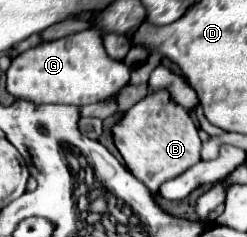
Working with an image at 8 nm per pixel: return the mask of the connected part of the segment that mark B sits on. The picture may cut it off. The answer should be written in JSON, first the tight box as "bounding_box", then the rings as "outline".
{"bounding_box":[112,90,202,194],"outline":[[[154,90],[138,104],[134,104],[112,128],[112,134],[114,144],[126,162],[126,168],[140,182],[144,182],[144,186],[148,186],[152,194],[156,194],[166,180],[180,176],[200,160],[202,142],[198,128],[192,122],[188,110],[184,110],[170,98],[168,90]]]}

